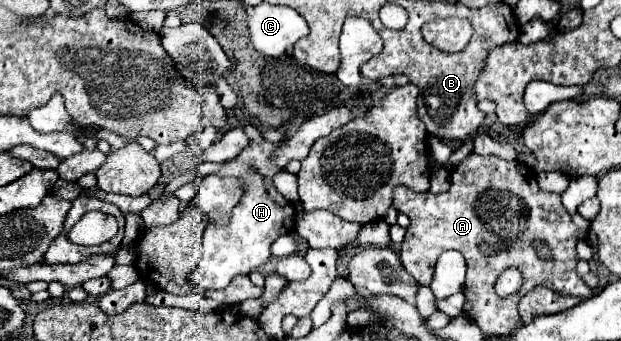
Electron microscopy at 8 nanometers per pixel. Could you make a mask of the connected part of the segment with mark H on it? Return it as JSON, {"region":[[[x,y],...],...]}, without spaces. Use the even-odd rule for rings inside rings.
{"region":[[[262,138],[262,140],[252,140],[250,146],[242,150],[242,156],[238,156],[238,158],[232,160],[232,162],[226,162],[226,164],[222,166],[222,170],[216,172],[218,176],[232,176],[232,178],[236,178],[236,180],[242,184],[244,194],[242,194],[240,202],[236,204],[236,208],[232,210],[232,220],[230,220],[228,226],[209,224],[208,228],[206,228],[204,242],[202,242],[202,252],[204,252],[204,254],[202,254],[202,262],[200,262],[200,266],[198,266],[198,268],[194,270],[194,274],[192,274],[192,282],[194,282],[196,286],[200,286],[202,290],[222,290],[222,288],[226,288],[226,286],[230,284],[232,278],[236,278],[236,276],[240,276],[240,274],[250,274],[250,272],[256,270],[258,266],[266,264],[266,262],[270,260],[270,256],[272,256],[272,254],[270,254],[272,242],[274,242],[280,234],[290,232],[290,228],[294,226],[294,208],[292,208],[292,204],[288,204],[288,200],[276,190],[276,186],[274,186],[274,182],[272,182],[272,178],[280,172],[280,170],[276,170],[276,164],[272,162],[272,154],[274,154],[274,150],[276,150],[278,146],[280,146],[280,144],[272,144],[272,142],[268,142],[266,138]]]}

